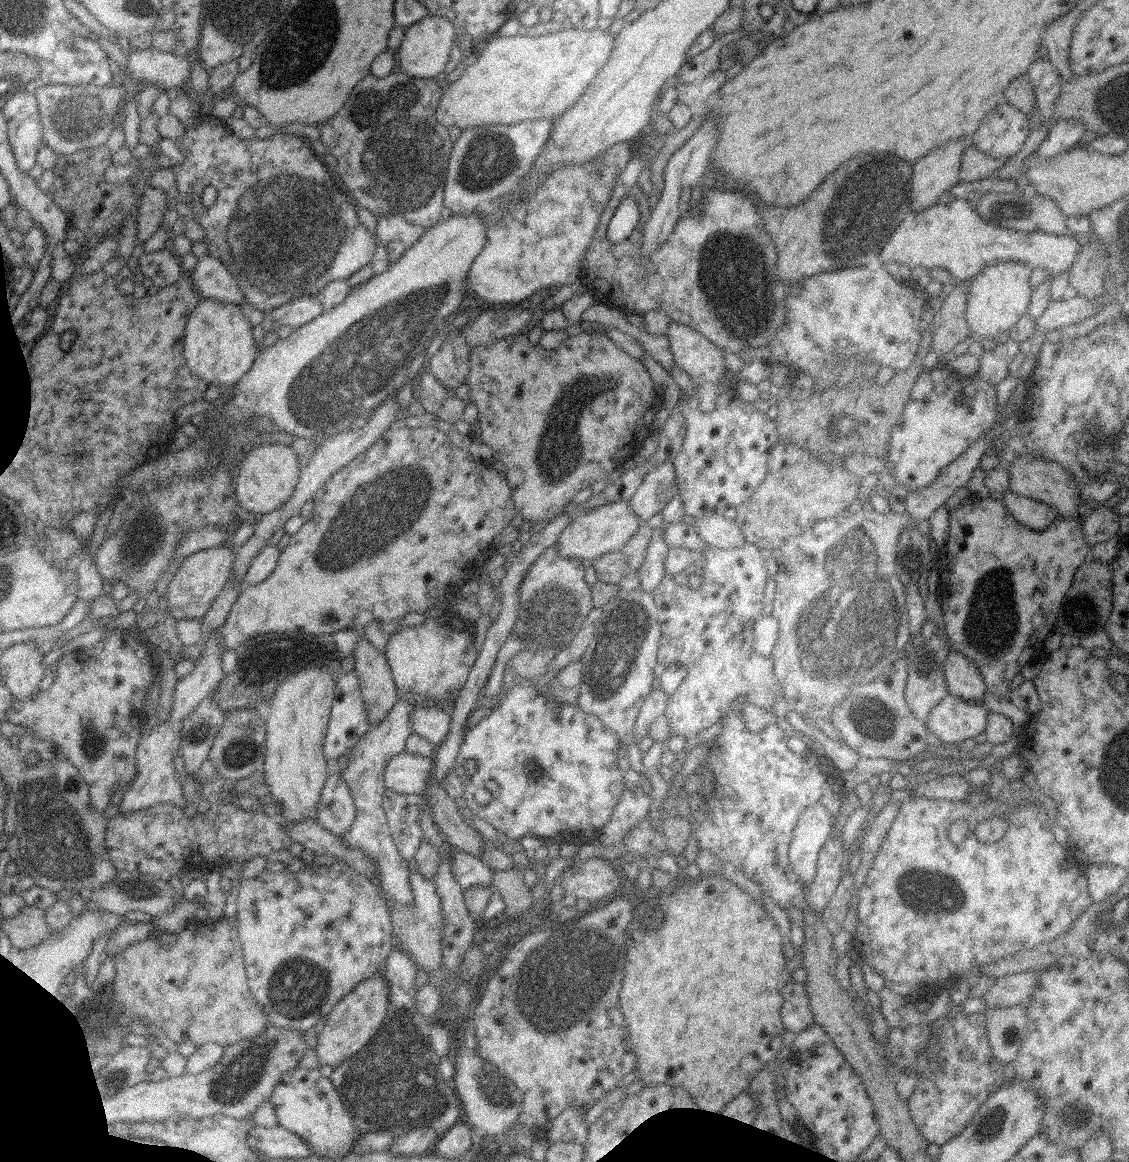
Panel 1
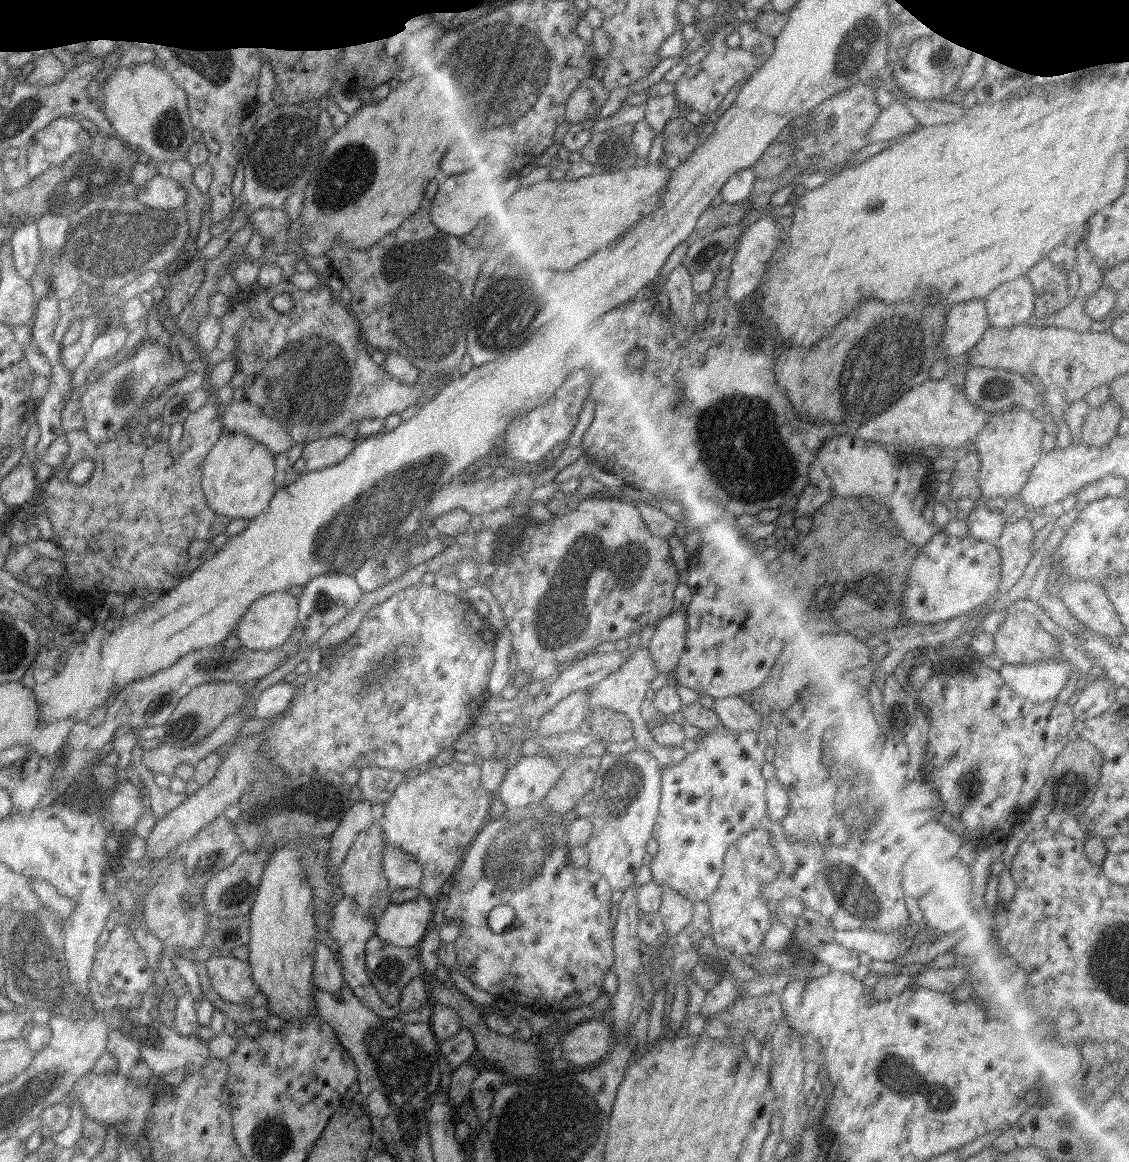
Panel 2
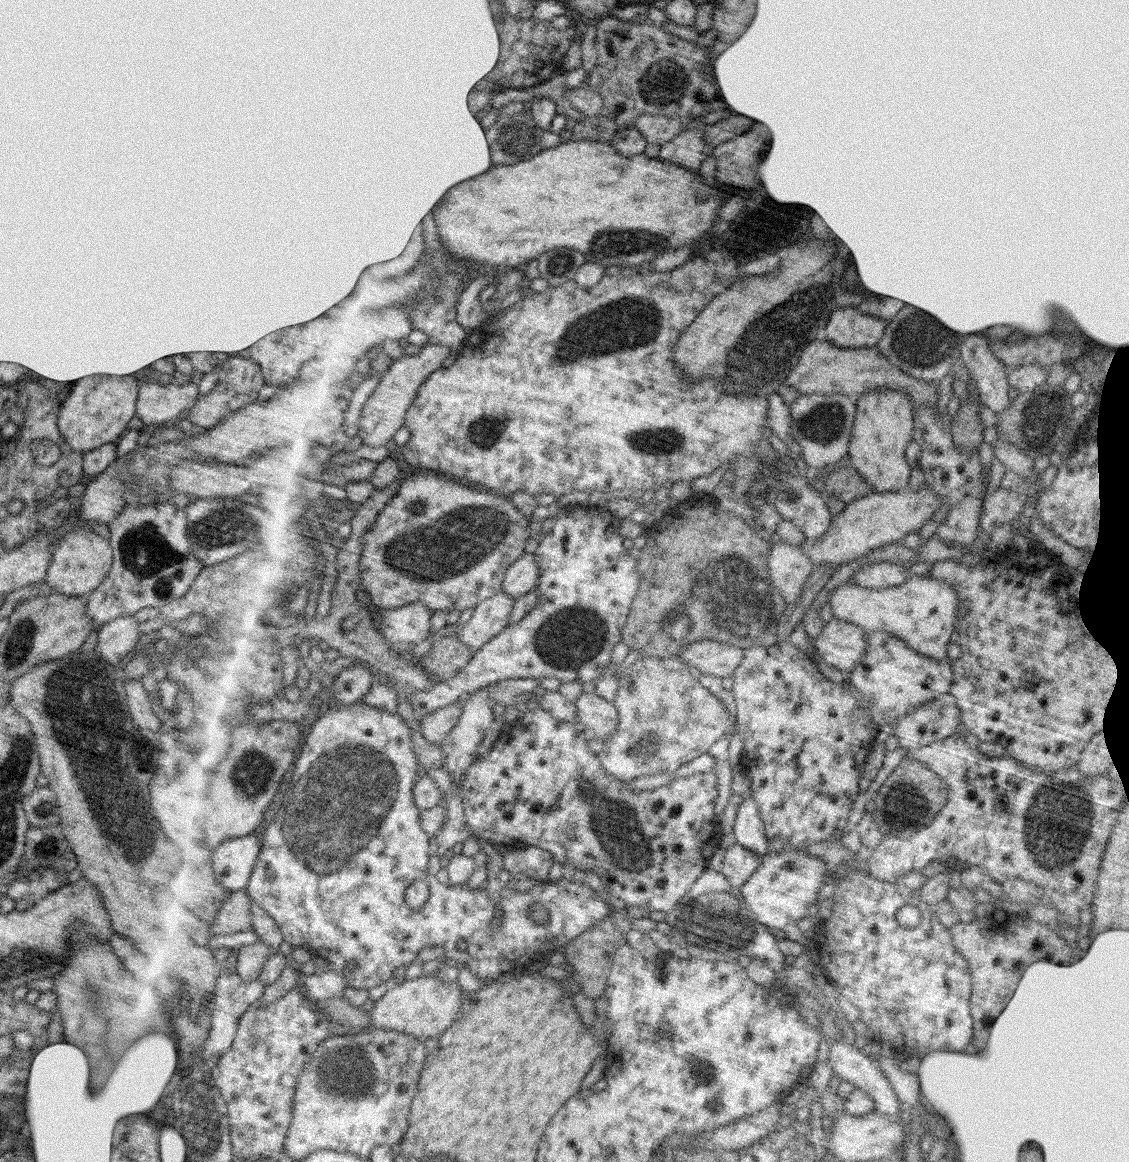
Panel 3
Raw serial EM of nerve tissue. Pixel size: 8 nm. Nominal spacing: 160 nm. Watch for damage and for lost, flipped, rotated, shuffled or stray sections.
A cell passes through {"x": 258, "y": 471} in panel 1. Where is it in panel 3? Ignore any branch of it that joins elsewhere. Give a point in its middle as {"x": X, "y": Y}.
{"x": 81, "y": 560}

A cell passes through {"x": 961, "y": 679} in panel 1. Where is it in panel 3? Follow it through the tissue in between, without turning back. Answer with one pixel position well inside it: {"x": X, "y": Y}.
{"x": 749, "y": 831}

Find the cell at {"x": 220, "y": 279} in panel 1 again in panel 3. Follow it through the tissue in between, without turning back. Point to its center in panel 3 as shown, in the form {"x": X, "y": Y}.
{"x": 158, "y": 402}

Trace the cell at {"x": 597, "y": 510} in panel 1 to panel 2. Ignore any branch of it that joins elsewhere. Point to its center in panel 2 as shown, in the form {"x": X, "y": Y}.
{"x": 624, "y": 691}

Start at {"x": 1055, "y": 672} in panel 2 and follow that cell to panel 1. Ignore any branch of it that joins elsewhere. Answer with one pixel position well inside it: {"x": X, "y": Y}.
{"x": 1034, "y": 515}

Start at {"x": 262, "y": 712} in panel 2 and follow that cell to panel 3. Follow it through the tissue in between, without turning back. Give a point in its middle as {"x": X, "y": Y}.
{"x": 116, "y": 640}

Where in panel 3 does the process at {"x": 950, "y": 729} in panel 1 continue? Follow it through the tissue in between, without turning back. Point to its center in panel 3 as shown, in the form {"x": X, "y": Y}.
{"x": 780, "y": 892}

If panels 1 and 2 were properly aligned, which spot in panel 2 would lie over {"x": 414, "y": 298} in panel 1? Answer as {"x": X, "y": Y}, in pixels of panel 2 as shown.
{"x": 435, "y": 452}

